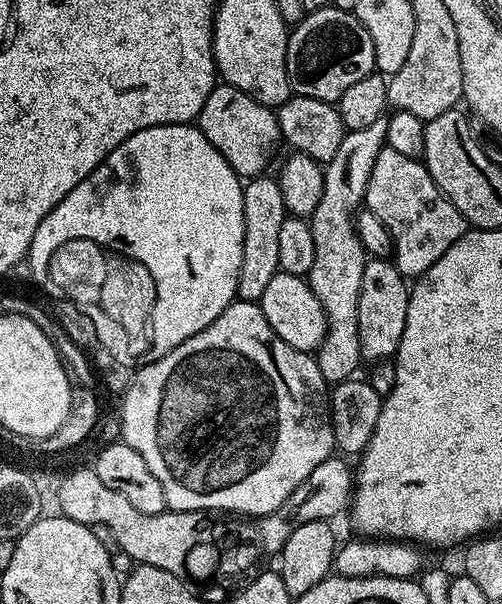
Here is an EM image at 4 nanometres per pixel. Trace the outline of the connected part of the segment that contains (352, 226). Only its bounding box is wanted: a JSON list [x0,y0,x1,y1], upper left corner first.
[307,120,387,386]

